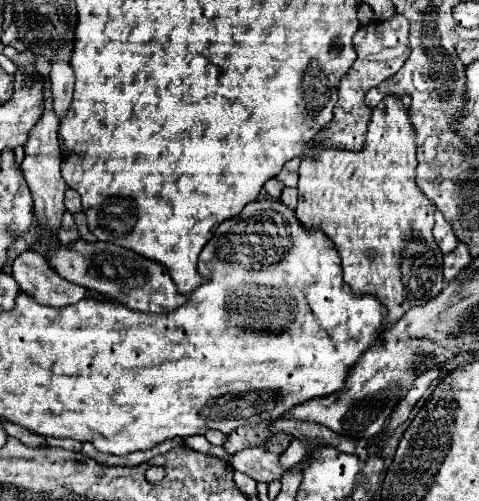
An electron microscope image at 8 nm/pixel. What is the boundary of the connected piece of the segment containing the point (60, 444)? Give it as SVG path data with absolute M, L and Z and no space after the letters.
M46 438L46 444L52 448L66 448L66 450L74 450L80 452L82 444L76 440L68 440L68 438Z

